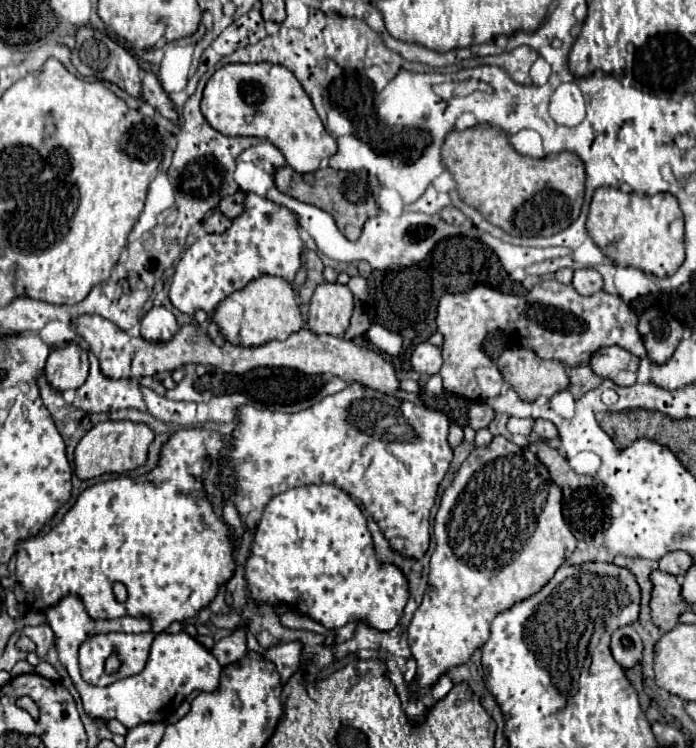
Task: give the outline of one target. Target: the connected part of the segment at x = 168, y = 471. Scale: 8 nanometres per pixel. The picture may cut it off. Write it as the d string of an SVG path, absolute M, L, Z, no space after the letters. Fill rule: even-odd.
M180 429L162 447L158 465L146 475L146 479L120 477L104 483L96 483L80 493L76 503L64 519L48 533L40 537L28 537L16 545L16 577L26 591L26 605L32 611L46 611L60 597L72 593L82 599L90 619L116 619L124 615L148 615L152 619L152 631L142 634L123 632L98 633L84 641L79 648L78 660L82 679L90 685L110 685L118 679L140 673L146 665L152 642L158 633L166 631L174 621L188 621L208 607L218 589L226 585L234 571L236 537L230 533L230 525L212 509L210 495L206 493L202 471L220 457L222 435L210 429ZM124 583L128 589L126 603L116 603L112 585ZM110 651L118 651L122 667L118 673L108 675L104 661Z

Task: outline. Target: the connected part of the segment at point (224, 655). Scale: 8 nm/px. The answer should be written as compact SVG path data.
M234 631L232 635L220 639L220 641L214 645L214 649L212 649L212 653L214 653L214 657L218 659L220 667L228 667L228 665L238 663L238 661L246 655L246 651L248 651L248 649L246 649L244 631Z

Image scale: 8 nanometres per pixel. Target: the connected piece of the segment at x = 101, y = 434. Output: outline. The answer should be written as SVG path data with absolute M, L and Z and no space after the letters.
M104 421L92 427L78 443L74 451L74 467L80 479L92 479L104 473L126 473L146 461L148 447L154 439L154 431L146 423L134 421Z

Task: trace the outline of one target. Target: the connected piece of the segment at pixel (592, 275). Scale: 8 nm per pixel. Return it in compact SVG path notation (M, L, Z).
M578 269L574 271L572 285L580 295L594 295L602 289L602 275L596 269Z

